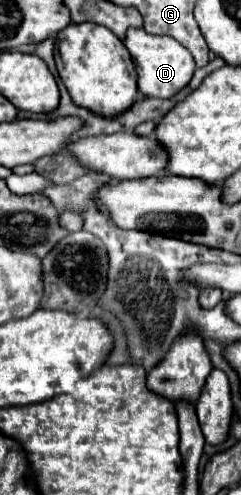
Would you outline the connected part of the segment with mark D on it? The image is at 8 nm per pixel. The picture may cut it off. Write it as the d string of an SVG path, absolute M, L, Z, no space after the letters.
M129 29L125 47L129 49L133 61L135 61L135 71L137 71L137 81L139 81L139 93L145 97L157 97L157 99L169 99L177 95L183 87L189 85L193 71L195 71L195 61L187 49L167 37L167 35L149 35L145 29Z

